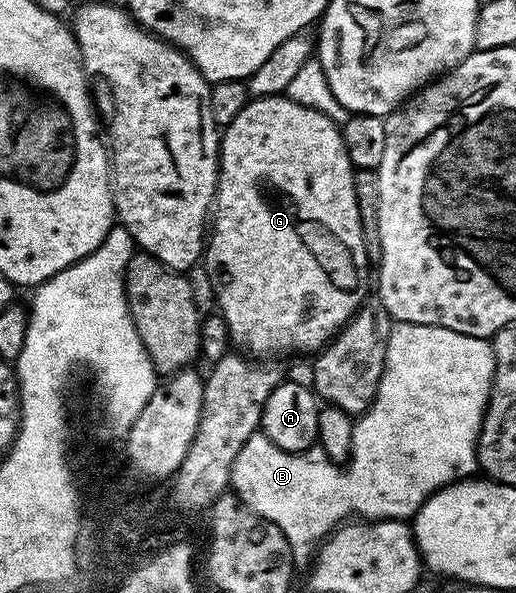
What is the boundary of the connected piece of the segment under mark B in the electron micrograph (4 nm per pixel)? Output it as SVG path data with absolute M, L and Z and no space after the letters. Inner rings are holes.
M394 323L390 329L390 340L386 350L386 367L382 371L382 380L378 386L374 404L366 410L365 415L355 422L350 458L345 466L333 463L328 457L328 453L317 445L306 451L285 451L277 447L267 435L255 433L252 437L248 437L248 441L244 441L244 449L240 449L240 453L236 453L236 461L232 465L232 473L230 474L230 487L233 494L237 495L239 501L254 515L267 519L270 523L275 523L282 530L282 535L288 537L288 545L295 560L299 564L307 564L311 560L314 546L321 544L322 540L343 521L354 516L361 517L366 521L376 519L409 520L417 515L429 495L435 495L441 487L447 487L449 483L471 478L479 470L478 434L482 431L482 418L486 412L486 402L490 399L490 383L493 380L494 348L487 340L468 337L464 333L456 333L452 329L444 329L443 327Z

